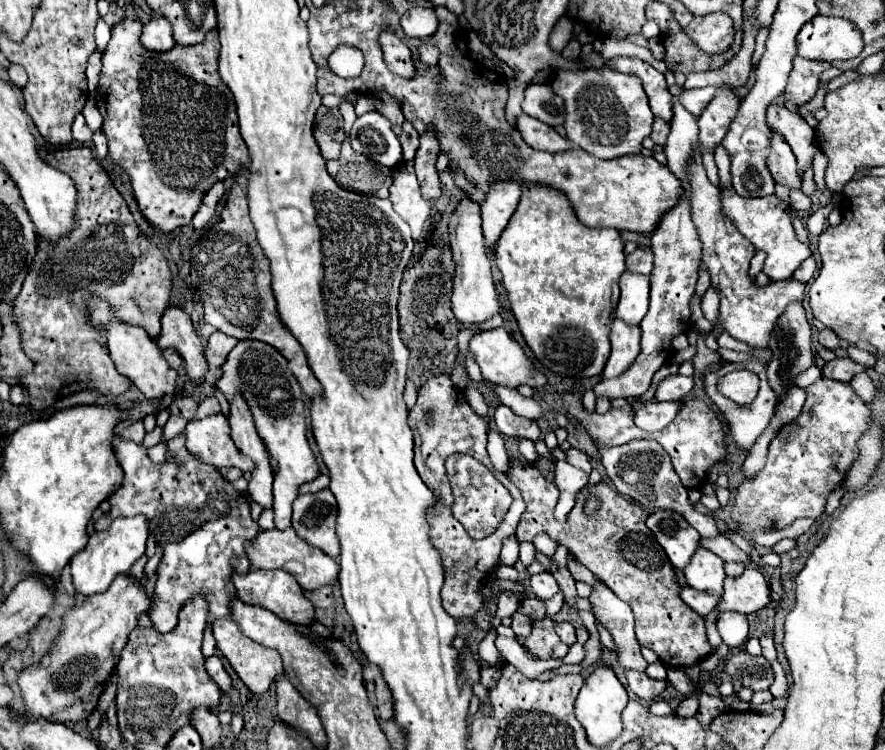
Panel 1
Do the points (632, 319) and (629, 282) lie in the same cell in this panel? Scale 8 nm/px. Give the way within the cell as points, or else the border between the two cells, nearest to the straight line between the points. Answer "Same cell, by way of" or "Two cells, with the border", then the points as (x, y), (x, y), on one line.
Same cell, by way of (639, 311)

